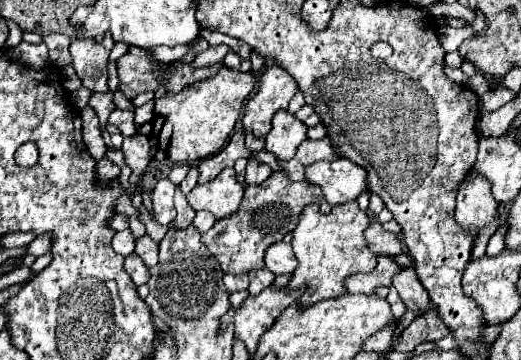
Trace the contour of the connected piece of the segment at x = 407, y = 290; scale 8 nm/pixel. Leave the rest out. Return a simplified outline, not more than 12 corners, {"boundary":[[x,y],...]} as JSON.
{"boundary":[[411,267],[393,277],[407,311],[423,315],[429,293]]}

